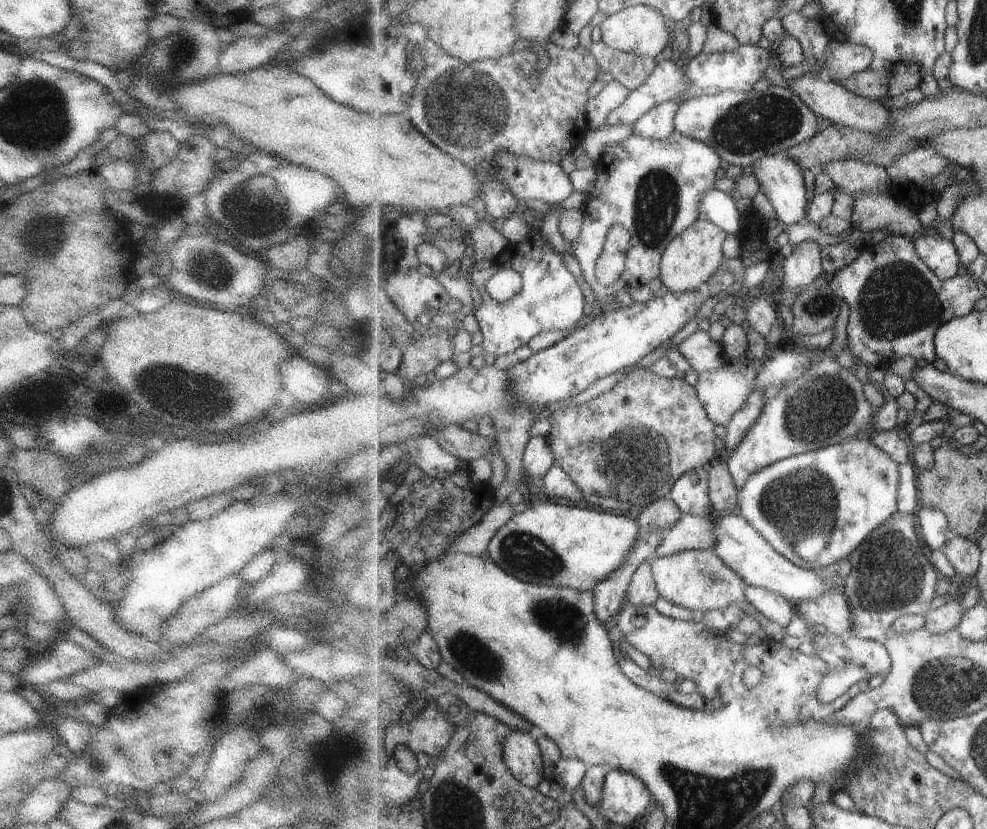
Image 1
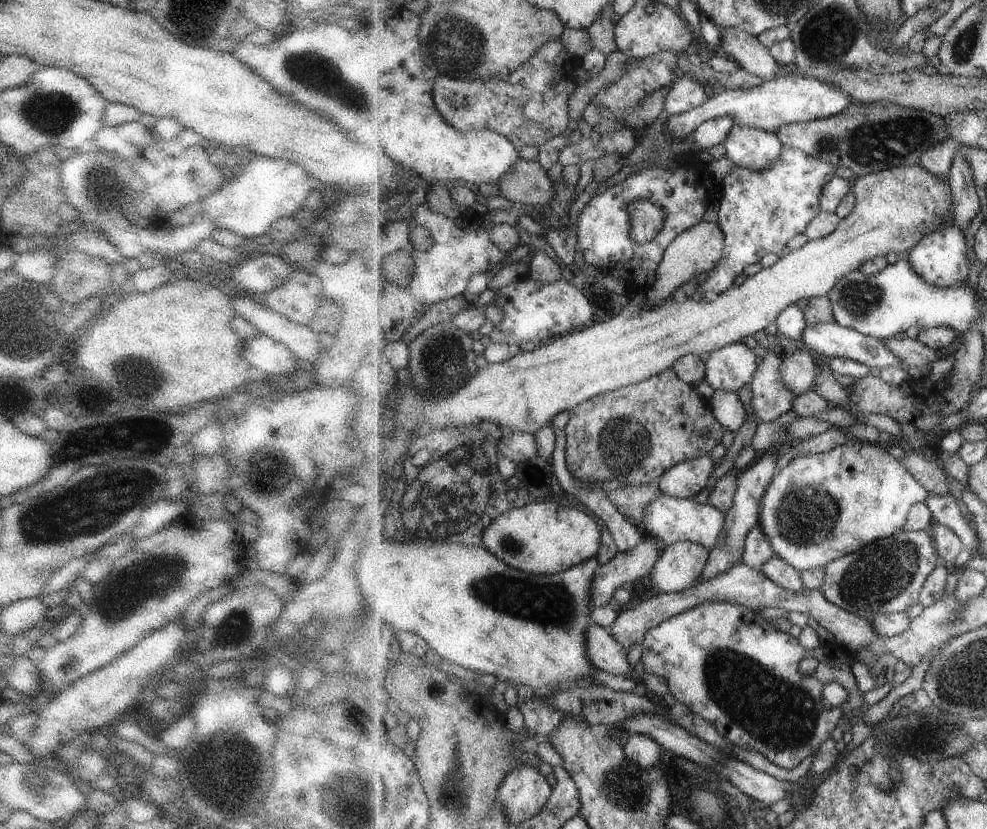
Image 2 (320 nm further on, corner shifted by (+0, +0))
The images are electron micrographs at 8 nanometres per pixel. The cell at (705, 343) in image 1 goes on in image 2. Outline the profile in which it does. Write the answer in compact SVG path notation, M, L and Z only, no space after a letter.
M737 342L710 354L710 358L706 361L705 382L713 390L723 388L723 390L739 392L745 384L752 383L753 376L756 376L759 369L760 360L755 356L755 352L745 344Z

